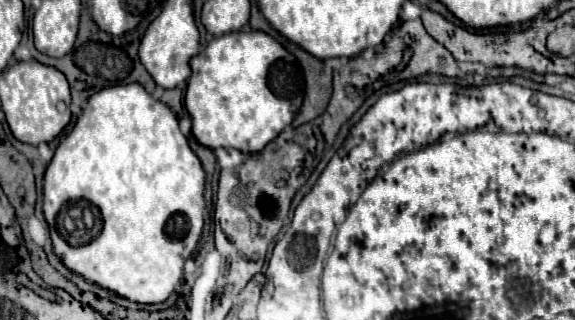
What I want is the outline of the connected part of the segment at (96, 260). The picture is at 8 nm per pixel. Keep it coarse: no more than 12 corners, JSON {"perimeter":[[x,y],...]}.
{"perimeter":[[140,84],[90,96],[44,174],[54,254],[164,302],[204,168]]}

